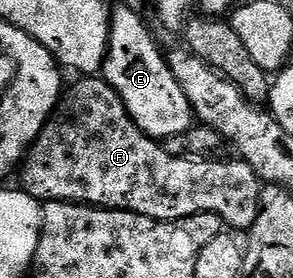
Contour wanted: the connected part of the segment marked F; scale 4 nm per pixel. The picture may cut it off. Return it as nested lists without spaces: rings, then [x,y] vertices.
[[[80,76],[72,87],[63,91],[52,117],[40,129],[19,167],[19,185],[31,198],[45,202],[74,202],[98,206],[105,210],[129,210],[154,222],[177,222],[195,214],[215,214],[225,227],[247,231],[260,211],[260,177],[243,160],[197,160],[172,158],[157,139],[149,138],[134,124],[124,101],[109,82],[100,76]]]

